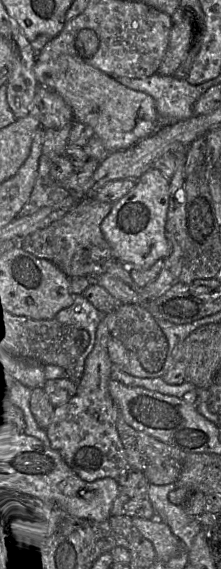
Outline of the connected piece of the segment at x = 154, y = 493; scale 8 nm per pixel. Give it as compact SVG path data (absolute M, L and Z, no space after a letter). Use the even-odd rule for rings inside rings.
M175 483L165 485L149 484L146 497L153 507L153 519L166 523L171 532L179 539L181 546L188 551L202 525L178 505L172 504L168 494L176 488Z

